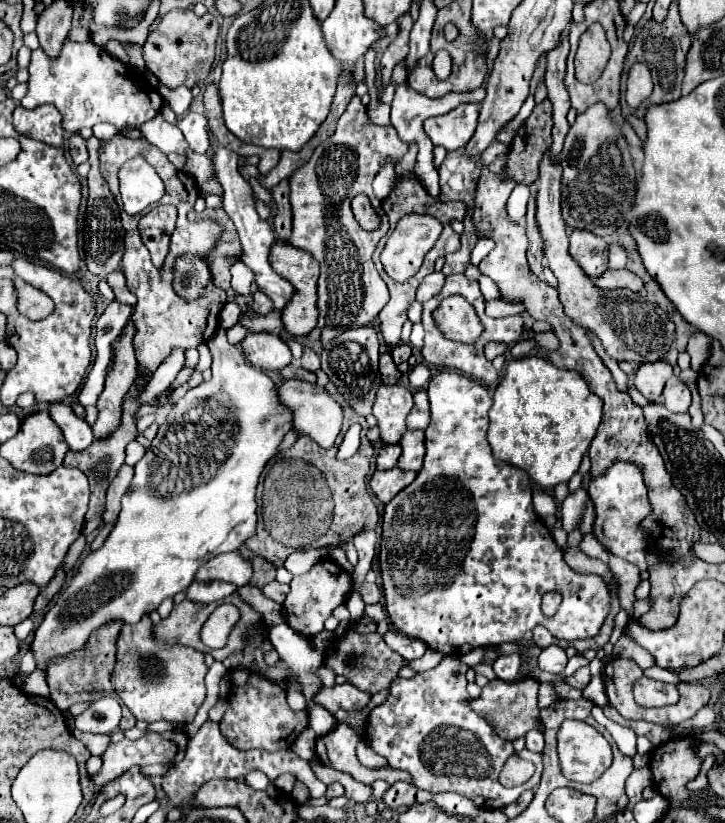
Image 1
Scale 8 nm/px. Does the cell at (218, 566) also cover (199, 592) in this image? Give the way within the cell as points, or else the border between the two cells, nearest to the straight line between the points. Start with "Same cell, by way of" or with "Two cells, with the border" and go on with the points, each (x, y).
Two cells, with the border (194, 580), (198, 582), (229, 582), (235, 584), (238, 588)

